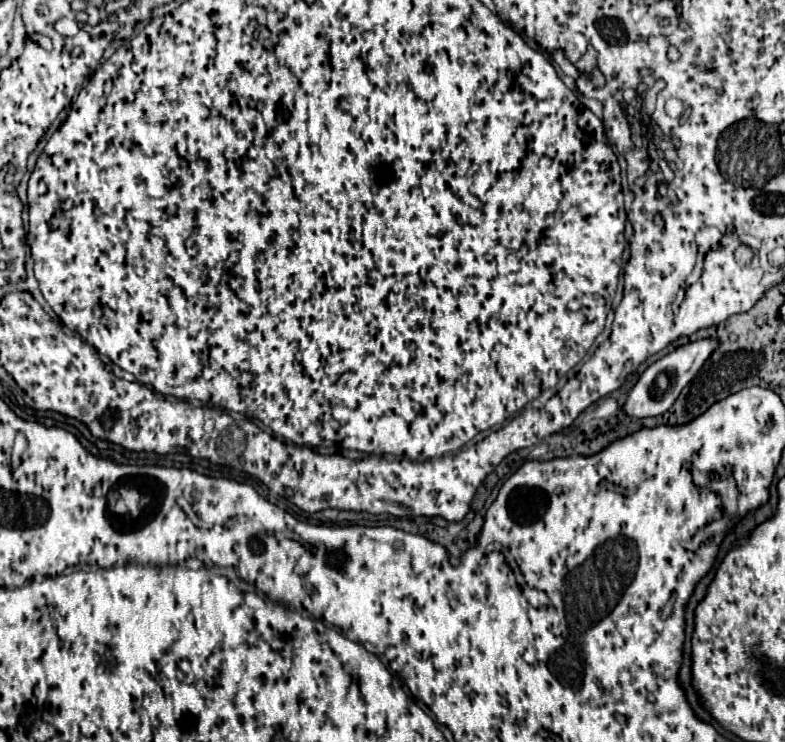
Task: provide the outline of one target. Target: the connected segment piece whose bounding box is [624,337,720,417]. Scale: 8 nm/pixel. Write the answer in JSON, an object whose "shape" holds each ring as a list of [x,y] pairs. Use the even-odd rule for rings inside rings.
{"shape":[[[716,337],[698,339],[698,341],[690,341],[686,345],[680,345],[674,351],[670,351],[668,355],[664,355],[662,359],[654,361],[642,373],[642,377],[630,391],[624,411],[628,411],[628,415],[632,415],[632,417],[652,417],[652,415],[662,415],[664,411],[668,411],[672,407],[672,403],[678,399],[680,391],[696,377],[696,373],[702,369],[702,365],[706,363],[706,359],[714,353],[714,349],[718,345],[720,343]]]}

